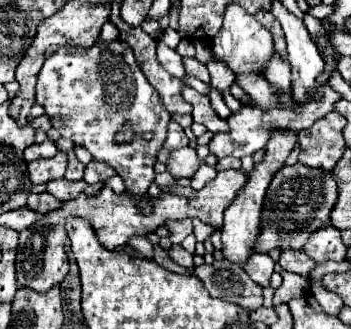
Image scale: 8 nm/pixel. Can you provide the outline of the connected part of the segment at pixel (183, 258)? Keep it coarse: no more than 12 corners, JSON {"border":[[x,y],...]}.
{"border":[[172,245],[166,253],[174,263],[192,269],[192,255],[182,245]]}

